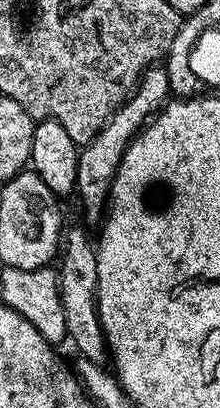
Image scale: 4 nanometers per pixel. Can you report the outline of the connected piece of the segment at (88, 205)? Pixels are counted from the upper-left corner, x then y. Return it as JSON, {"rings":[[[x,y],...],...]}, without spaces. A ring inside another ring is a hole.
{"rings":[[[159,63],[152,65],[150,69],[143,72],[139,84],[131,92],[130,97],[115,108],[113,115],[109,115],[105,127],[97,131],[97,135],[89,144],[80,148],[75,188],[77,198],[79,197],[80,203],[83,204],[83,213],[89,220],[98,222],[104,216],[111,191],[111,180],[115,178],[115,172],[125,155],[127,145],[139,130],[167,104],[171,96],[166,68]]]}

